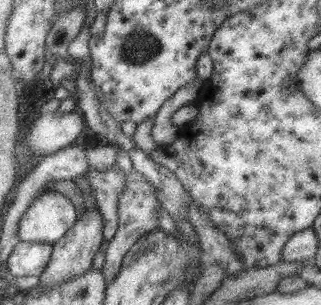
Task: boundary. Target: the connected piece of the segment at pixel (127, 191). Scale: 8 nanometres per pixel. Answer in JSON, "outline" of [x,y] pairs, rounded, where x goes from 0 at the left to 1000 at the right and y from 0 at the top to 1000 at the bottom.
{"outline":[[[408,561],[389,577],[383,600],[383,626],[364,652],[364,711],[368,744],[358,754],[355,777],[333,797],[324,797],[324,859],[312,889],[324,902],[327,928],[346,928],[352,911],[371,895],[383,846],[396,820],[452,767],[477,761],[492,744],[489,682],[498,679],[489,646],[477,633],[477,607],[452,580],[439,580],[433,567]]]}

